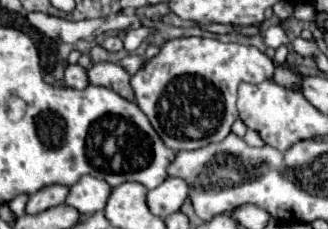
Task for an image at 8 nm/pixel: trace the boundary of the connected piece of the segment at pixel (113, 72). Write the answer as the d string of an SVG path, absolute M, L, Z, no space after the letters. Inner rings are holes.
M100 61L100 63L92 63L92 67L86 73L88 73L88 81L92 85L108 87L108 89L116 91L120 97L134 101L130 75L120 65L110 63L110 61Z

